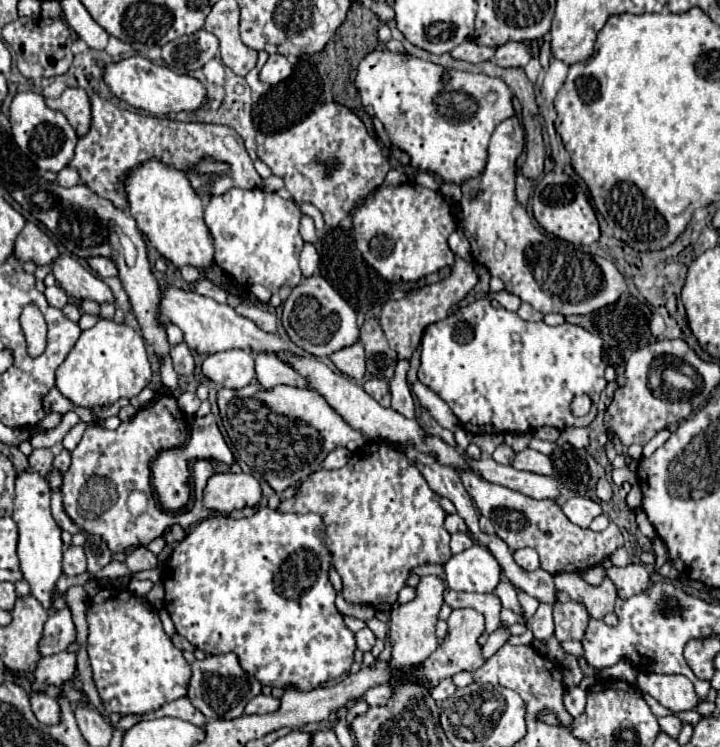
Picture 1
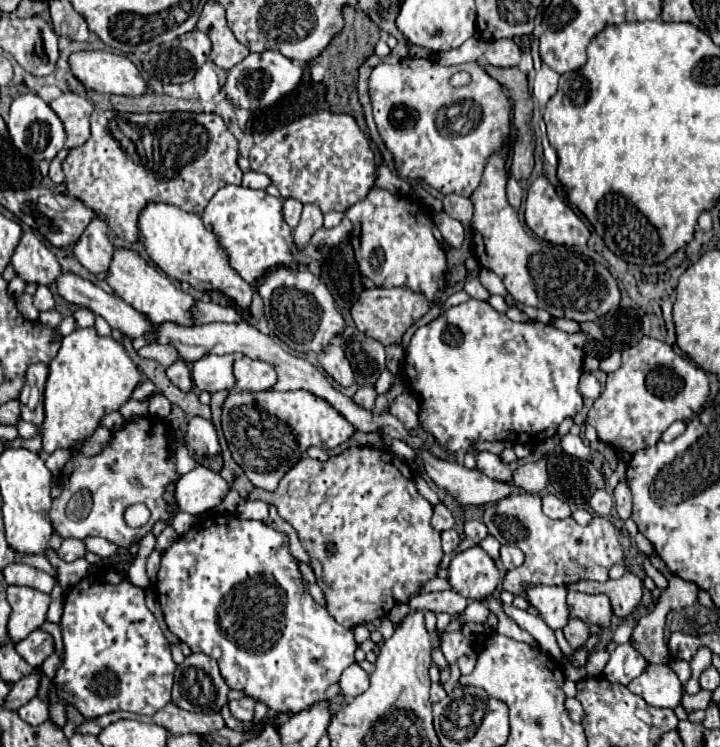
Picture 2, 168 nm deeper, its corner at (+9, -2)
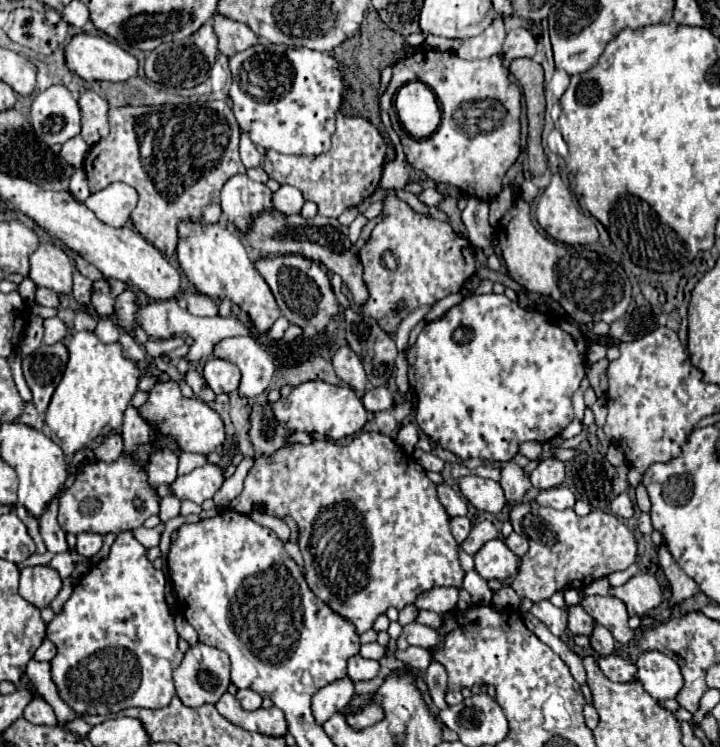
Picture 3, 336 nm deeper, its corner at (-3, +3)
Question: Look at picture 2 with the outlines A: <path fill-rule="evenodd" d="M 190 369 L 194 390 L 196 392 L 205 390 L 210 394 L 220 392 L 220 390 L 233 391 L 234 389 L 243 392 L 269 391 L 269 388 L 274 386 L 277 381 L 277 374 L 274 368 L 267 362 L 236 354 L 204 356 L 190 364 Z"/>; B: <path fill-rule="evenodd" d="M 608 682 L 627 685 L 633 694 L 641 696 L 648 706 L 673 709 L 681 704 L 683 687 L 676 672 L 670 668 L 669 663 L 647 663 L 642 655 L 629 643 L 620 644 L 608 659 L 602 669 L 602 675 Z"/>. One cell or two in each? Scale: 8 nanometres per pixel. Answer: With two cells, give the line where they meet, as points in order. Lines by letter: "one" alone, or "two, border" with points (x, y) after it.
A: two, border (242, 356), (232, 365), (235, 388)
B: two, border (647, 663), (643, 670), (627, 685)

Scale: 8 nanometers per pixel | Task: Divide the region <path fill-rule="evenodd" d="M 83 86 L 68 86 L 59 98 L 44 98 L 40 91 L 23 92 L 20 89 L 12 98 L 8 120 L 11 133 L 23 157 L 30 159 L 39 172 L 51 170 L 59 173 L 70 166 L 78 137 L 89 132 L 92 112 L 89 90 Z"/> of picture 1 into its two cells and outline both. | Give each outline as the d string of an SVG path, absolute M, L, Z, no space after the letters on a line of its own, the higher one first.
M68 86L59 98L44 98L49 108L63 113L78 137L87 134L91 127L89 90L85 92L85 89L83 86Z
M20 89L12 100L8 120L10 120L14 142L23 157L30 159L39 172L51 170L59 173L70 166L75 154L78 134L63 113L49 108L40 91L35 94L35 92L23 92L23 89Z

